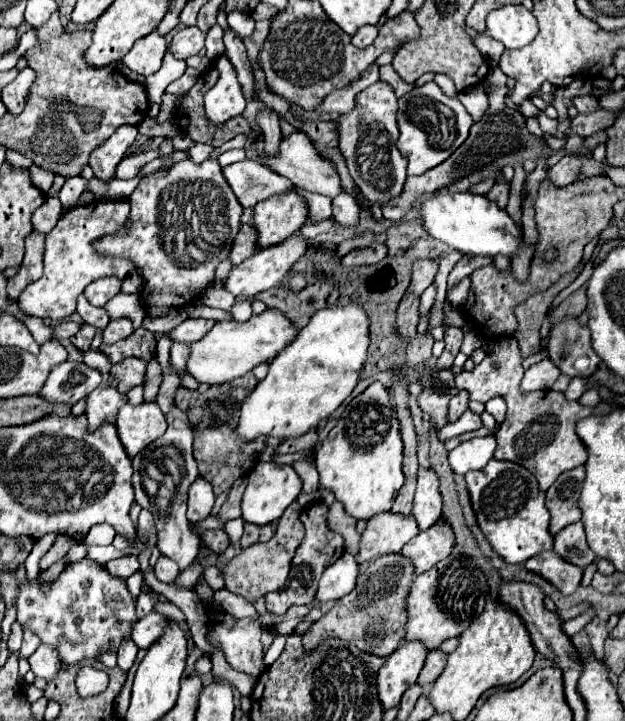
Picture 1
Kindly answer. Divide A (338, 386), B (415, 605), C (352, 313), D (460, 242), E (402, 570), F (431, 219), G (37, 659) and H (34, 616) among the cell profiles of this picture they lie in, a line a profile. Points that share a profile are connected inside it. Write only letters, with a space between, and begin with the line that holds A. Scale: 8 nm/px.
A C
B
D F
E
G
H

